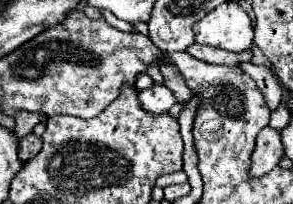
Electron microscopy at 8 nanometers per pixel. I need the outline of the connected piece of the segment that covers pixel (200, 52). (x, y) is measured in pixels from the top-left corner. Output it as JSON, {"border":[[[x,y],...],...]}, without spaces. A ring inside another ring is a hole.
{"border":[[[194,43],[188,53],[204,63],[214,63],[214,65],[228,65],[234,67],[240,61],[252,61],[252,51],[244,51],[244,53],[228,53],[224,49],[218,47],[208,47],[208,45],[198,45]]]}

